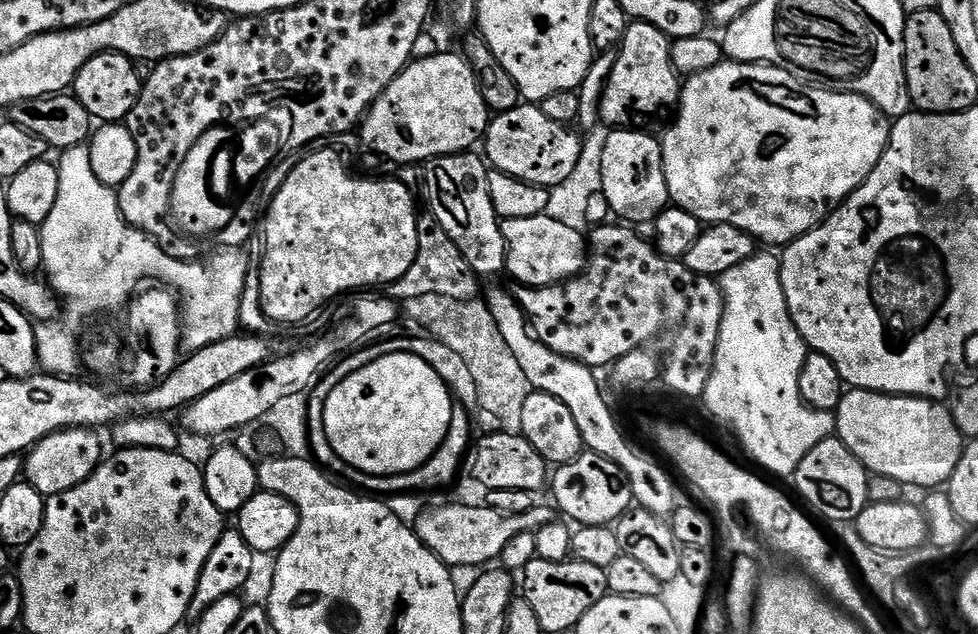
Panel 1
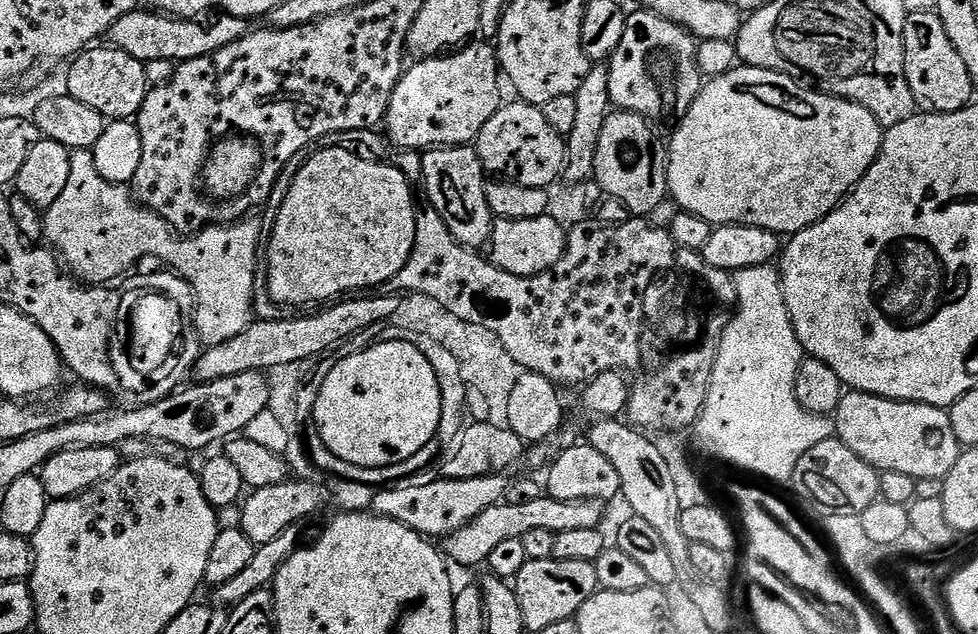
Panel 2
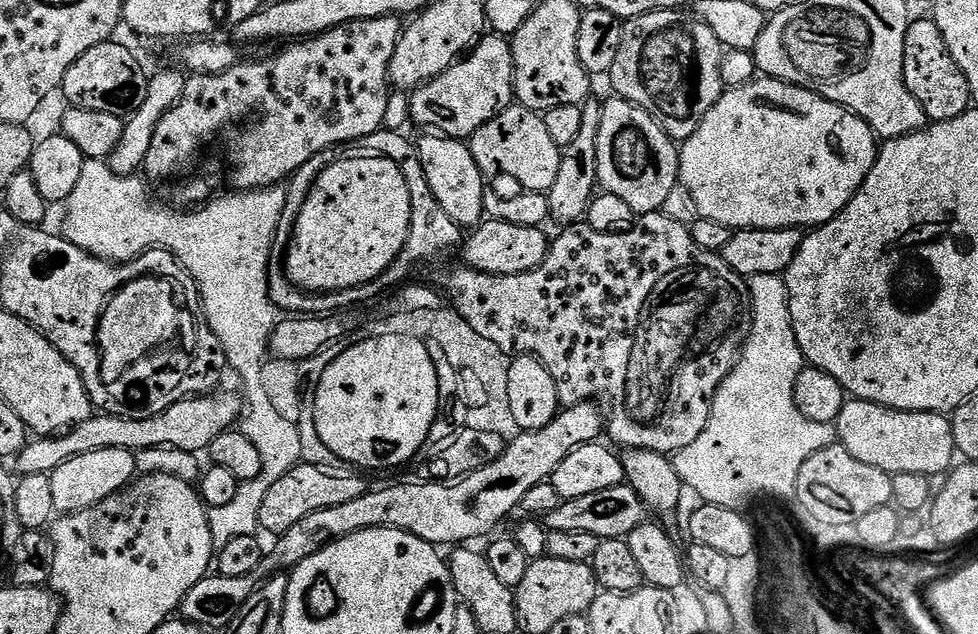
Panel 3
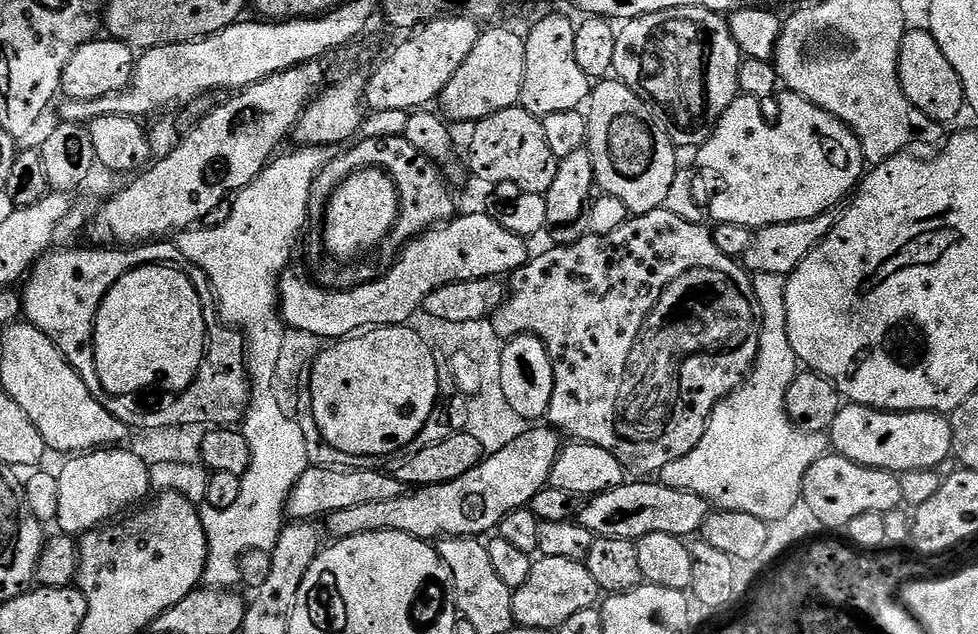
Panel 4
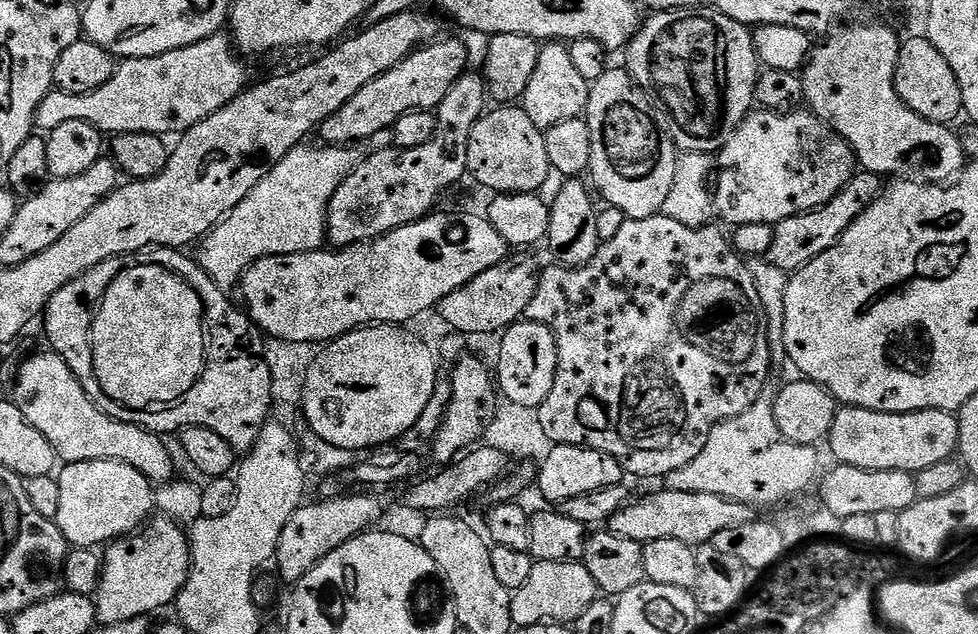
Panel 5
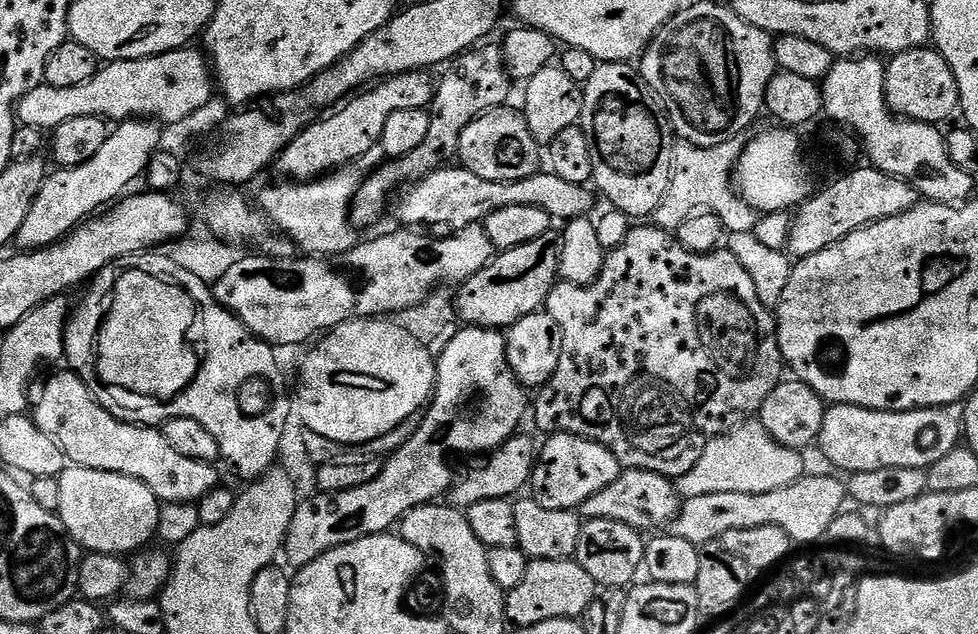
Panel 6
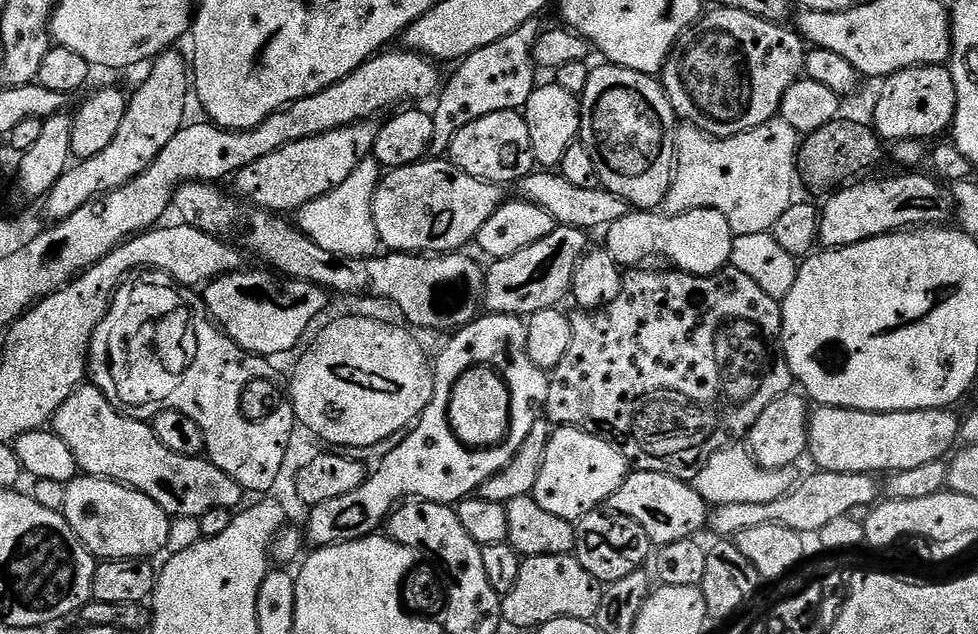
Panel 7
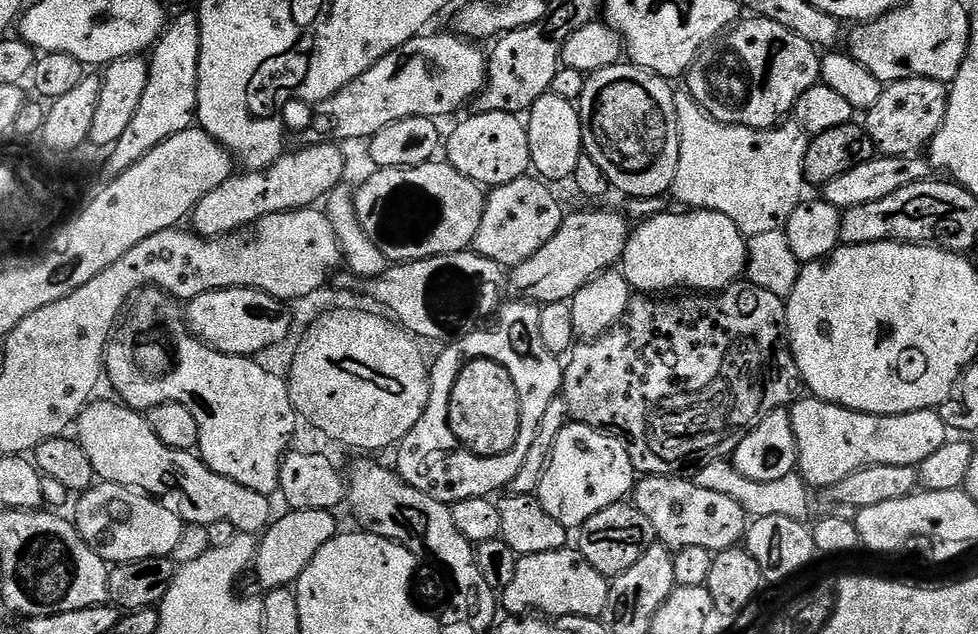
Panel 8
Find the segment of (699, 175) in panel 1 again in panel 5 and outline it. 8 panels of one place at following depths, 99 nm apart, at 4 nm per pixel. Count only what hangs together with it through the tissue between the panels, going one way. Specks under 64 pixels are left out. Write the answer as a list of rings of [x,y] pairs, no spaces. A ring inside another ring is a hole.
[[[753,110],[738,126],[738,130],[724,144],[718,153],[718,180],[720,176],[720,185],[714,188],[714,208],[724,220],[729,220],[732,226],[738,224],[749,224],[750,222],[762,222],[763,224],[771,224],[775,226],[778,222],[782,222],[786,218],[790,218],[799,212],[812,212],[818,206],[822,206],[826,202],[830,202],[830,198],[834,198],[845,186],[850,182],[850,178],[857,171],[858,165],[856,157],[852,154],[852,147],[837,134],[829,125],[823,124],[814,113],[810,110],[788,110],[783,114],[778,112],[769,112],[767,110]]]

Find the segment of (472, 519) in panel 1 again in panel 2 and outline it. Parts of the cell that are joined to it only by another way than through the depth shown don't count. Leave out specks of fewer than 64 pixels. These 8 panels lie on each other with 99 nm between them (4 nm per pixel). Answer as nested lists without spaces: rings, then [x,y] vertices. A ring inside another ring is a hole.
[[[550,495],[538,498],[535,502],[518,502],[510,504],[501,502],[495,504],[490,510],[484,510],[482,514],[462,530],[447,537],[442,544],[442,552],[453,565],[461,564],[464,568],[476,568],[487,565],[490,554],[509,538],[522,539],[529,530],[550,530],[551,532],[565,532],[566,530],[590,530],[600,528],[604,520],[603,500],[575,500],[574,502],[562,502],[555,500]]]

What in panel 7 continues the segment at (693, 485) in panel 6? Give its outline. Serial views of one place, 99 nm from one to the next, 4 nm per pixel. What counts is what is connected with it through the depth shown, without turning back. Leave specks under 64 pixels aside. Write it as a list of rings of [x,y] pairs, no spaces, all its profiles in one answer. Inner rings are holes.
[[[729,446],[721,452],[714,453],[697,474],[694,486],[698,494],[709,506],[733,504],[734,502],[774,502],[782,498],[786,492],[794,487],[792,468],[762,468],[752,459],[747,447]]]

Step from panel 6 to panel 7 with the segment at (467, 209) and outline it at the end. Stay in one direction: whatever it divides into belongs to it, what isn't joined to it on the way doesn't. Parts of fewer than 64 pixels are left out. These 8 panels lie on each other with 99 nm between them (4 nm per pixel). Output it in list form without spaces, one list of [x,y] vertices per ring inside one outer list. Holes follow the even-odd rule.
[[[425,158],[419,164],[393,168],[381,179],[372,199],[374,226],[385,249],[409,254],[452,254],[463,249],[460,248],[463,244],[471,245],[475,241],[478,230],[490,222],[490,214],[504,203],[504,192],[501,185],[474,178],[447,159]],[[534,170],[518,181],[519,188],[519,199],[529,200],[534,206],[542,206],[542,210],[546,210],[546,214],[550,214],[557,225],[566,228],[607,229],[613,224],[619,224],[620,219],[630,212],[630,205],[618,194],[609,192],[603,186],[594,190],[582,190],[579,186],[566,182],[566,178],[556,170]]]

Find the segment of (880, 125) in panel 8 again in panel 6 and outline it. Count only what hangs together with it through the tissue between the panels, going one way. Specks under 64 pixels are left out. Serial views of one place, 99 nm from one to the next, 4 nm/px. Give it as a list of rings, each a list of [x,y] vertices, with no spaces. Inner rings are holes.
[[[932,46],[895,53],[884,69],[884,89],[888,109],[907,120],[940,126],[943,120],[957,115],[960,107],[960,91],[954,70],[950,70],[946,58],[942,58],[942,54]]]

